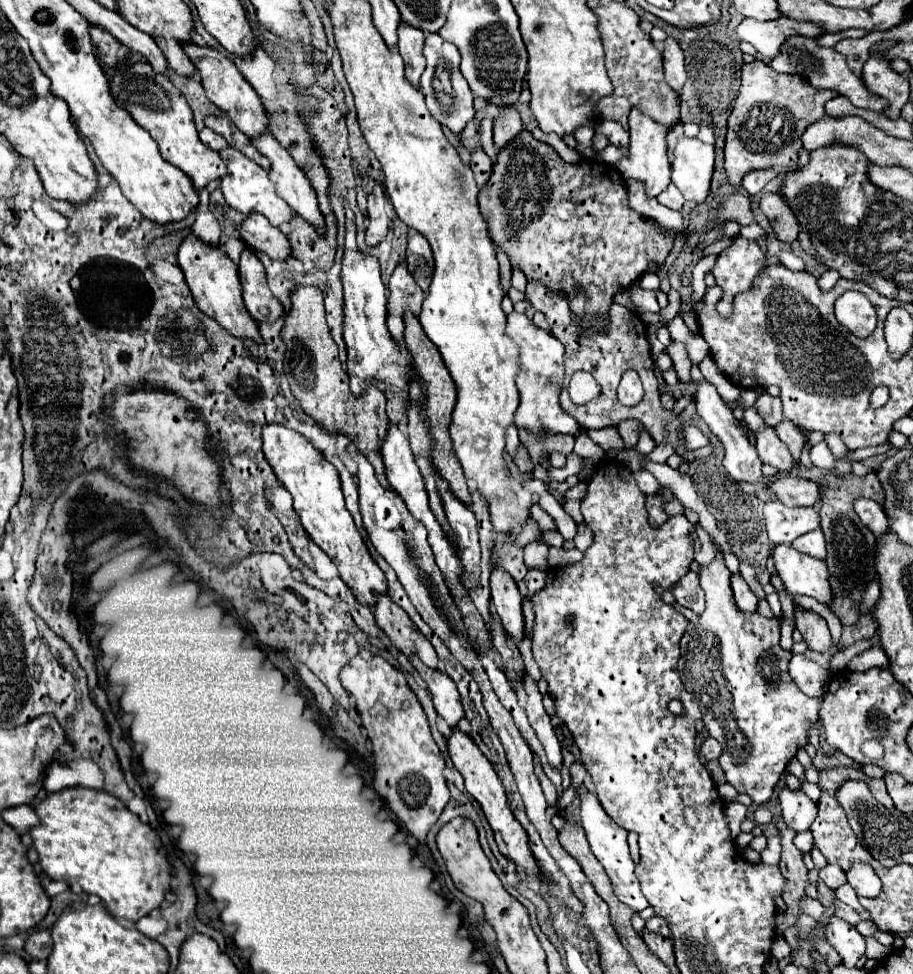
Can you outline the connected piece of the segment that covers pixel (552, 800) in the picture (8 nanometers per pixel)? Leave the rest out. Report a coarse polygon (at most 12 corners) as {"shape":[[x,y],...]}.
{"shape":[[533,753],[535,775],[541,781],[549,807],[557,807],[557,789],[543,773],[539,757]]}

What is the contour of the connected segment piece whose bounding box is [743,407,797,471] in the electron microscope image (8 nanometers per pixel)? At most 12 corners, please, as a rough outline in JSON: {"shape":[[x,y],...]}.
{"shape":[[753,407],[743,421],[757,431],[757,453],[777,471],[791,471],[797,461],[787,445],[767,427]]}

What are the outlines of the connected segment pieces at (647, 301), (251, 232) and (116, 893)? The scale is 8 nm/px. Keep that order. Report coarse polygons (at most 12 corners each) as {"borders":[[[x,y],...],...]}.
{"borders":[[[633,285],[629,289],[637,307],[659,313],[657,291]],[[251,213],[241,225],[243,241],[271,259],[289,259],[281,229]],[[117,797],[35,805],[55,881],[139,921],[171,891],[157,833]]]}

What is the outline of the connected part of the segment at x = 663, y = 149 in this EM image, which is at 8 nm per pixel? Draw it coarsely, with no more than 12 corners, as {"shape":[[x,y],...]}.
{"shape":[[639,109],[629,115],[625,179],[657,197],[671,183],[665,129]]}

